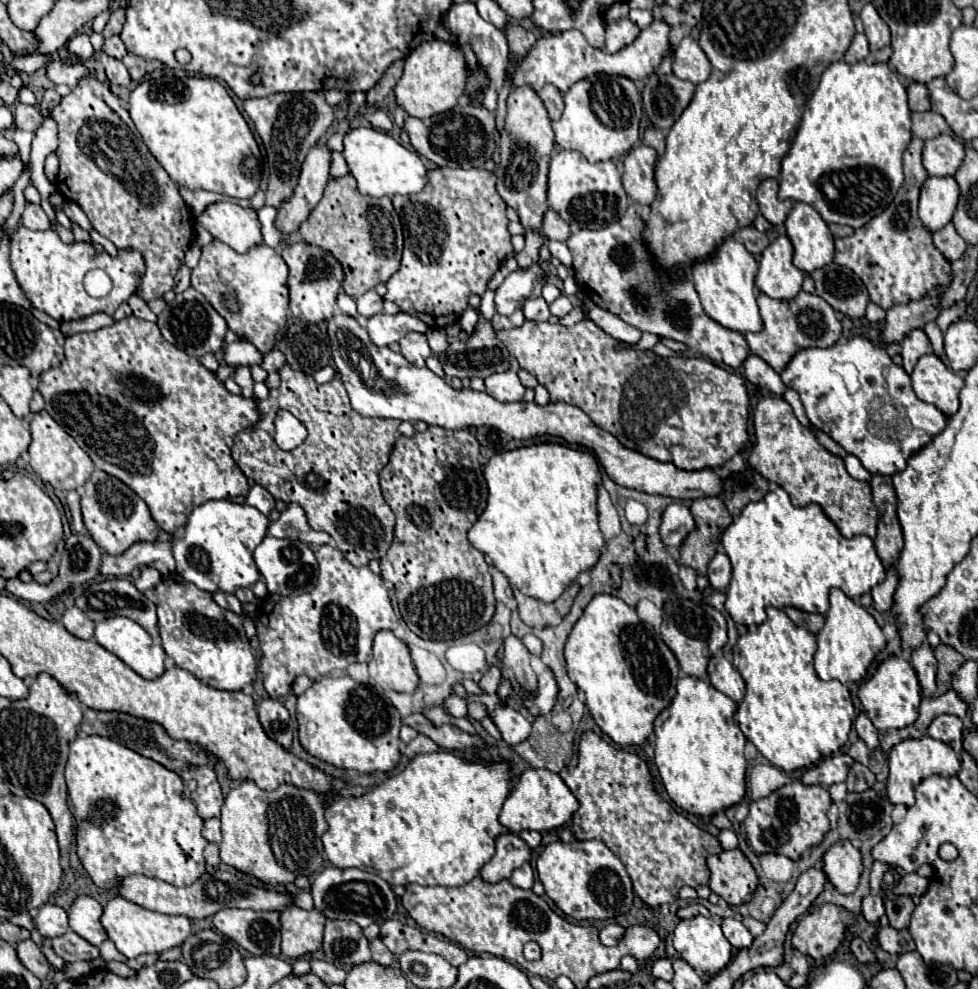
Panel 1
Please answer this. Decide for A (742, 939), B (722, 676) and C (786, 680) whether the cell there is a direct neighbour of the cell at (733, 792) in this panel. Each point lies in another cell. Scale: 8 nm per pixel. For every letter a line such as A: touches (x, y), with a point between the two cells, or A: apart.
A: apart
B: touches (721, 691)
C: touches (738, 725)

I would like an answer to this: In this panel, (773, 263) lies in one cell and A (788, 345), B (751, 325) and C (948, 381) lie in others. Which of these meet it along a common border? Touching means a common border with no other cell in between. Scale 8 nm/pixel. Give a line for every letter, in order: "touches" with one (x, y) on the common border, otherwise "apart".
A: touches (778, 299)
B: touches (755, 276)
C: apart

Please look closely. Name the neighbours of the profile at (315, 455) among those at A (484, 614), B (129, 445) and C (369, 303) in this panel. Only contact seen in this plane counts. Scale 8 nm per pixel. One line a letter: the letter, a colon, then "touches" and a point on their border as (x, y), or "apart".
A: touches (386, 500)
B: touches (234, 438)
C: apart

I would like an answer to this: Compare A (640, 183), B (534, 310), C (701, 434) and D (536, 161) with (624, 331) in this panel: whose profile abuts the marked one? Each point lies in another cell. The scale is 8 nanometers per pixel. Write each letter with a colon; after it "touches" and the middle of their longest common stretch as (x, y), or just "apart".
A: apart
B: apart
C: touches (602, 329)
D: apart

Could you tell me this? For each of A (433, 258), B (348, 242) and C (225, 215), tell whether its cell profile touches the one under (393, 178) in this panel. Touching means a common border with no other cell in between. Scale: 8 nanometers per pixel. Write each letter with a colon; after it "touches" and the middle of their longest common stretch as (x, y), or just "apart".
A: touches (417, 191)
B: touches (363, 193)
C: apart

